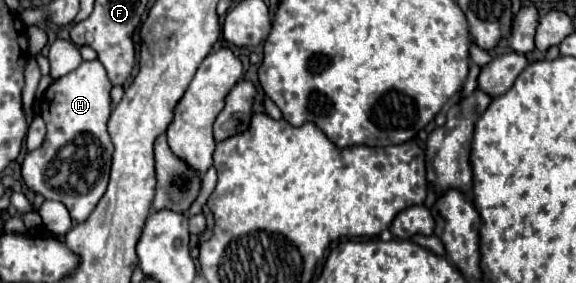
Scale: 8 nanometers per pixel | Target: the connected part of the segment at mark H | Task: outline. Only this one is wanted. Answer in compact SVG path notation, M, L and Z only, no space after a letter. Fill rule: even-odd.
M98 60L82 62L70 74L54 80L48 86L48 90L44 92L42 110L40 110L42 118L46 122L46 128L48 128L46 138L44 138L42 146L28 152L24 162L22 162L24 184L34 194L44 196L46 200L62 202L76 222L84 222L90 216L90 212L94 210L94 206L98 204L98 200L102 198L102 194L106 192L106 186L108 186L108 174L110 174L110 162L112 162L112 142L110 142L110 136L108 136L108 130L106 130L108 118L110 118L110 112L112 112L110 90L112 90L112 84L106 76L104 66ZM80 134L86 134L86 146L90 146L90 180L86 180L86 190L82 194L80 192L70 192L70 194L60 192L60 190L46 184L44 172L48 170L48 164L56 156L56 152Z

